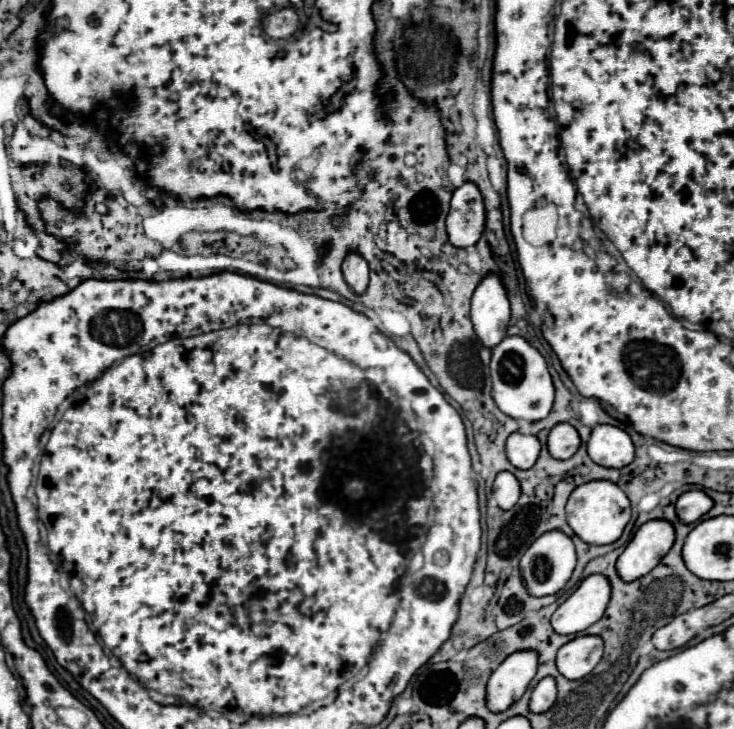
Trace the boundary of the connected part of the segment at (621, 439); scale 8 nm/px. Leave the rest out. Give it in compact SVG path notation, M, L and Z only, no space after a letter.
M597 425L587 445L589 457L601 467L625 467L635 457L631 437L613 425Z

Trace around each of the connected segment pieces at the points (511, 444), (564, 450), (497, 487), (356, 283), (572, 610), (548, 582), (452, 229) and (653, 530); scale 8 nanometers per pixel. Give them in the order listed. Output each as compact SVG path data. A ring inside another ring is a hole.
M511 433L507 439L507 459L517 469L531 469L539 457L541 443L535 435L525 433Z
M557 423L549 433L547 447L555 459L569 459L571 455L575 455L579 445L581 445L579 433L569 423Z
M501 471L493 485L493 497L495 497L497 505L507 511L517 503L519 495L521 495L521 485L519 485L517 477L509 471Z
M349 251L343 259L343 277L355 293L363 293L369 283L369 265L359 251Z
M593 573L585 577L575 593L559 605L551 617L551 625L561 635L585 631L591 623L599 621L611 599L611 583L605 575Z
M547 531L543 533L535 543L531 543L531 547L525 551L525 555L521 557L521 577L525 581L525 587L531 595L535 597L543 597L543 595L555 595L559 593L565 583L569 581L573 569L577 565L577 557L575 557L575 545L571 541L571 537L567 537L563 531Z
M471 181L453 191L451 211L447 215L447 235L455 247L471 247L485 229L485 203L479 187Z
M651 519L643 523L621 557L617 559L617 571L623 581L635 581L667 555L675 543L675 527L665 519Z

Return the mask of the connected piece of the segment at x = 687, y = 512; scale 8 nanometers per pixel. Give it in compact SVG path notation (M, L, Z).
M693 489L693 491L687 491L683 493L677 503L675 503L675 509L677 509L677 515L683 523L695 523L697 519L701 519L709 509L713 507L713 499L705 493L705 491L699 491L699 489Z

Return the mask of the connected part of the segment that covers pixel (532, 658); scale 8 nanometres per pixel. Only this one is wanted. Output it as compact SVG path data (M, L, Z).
M533 649L511 653L487 683L487 707L491 711L505 711L511 703L521 699L537 673L537 665L539 653Z

